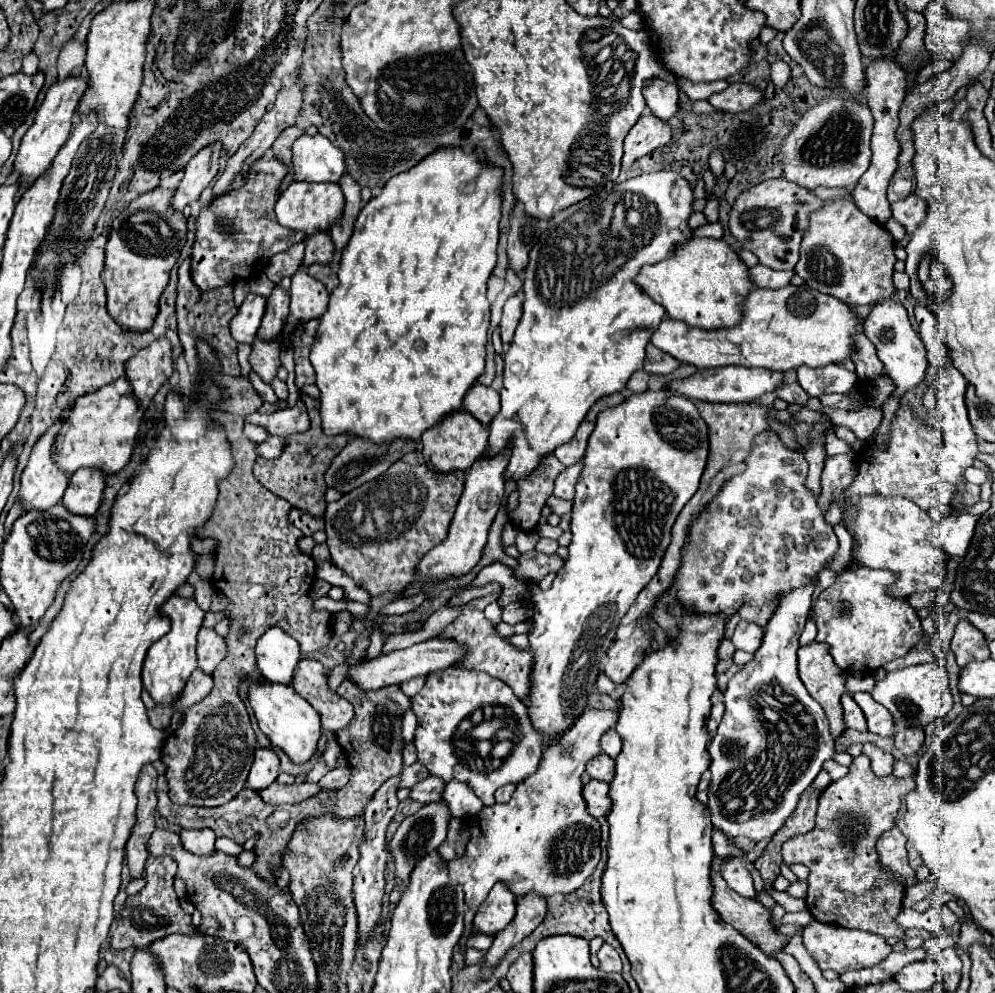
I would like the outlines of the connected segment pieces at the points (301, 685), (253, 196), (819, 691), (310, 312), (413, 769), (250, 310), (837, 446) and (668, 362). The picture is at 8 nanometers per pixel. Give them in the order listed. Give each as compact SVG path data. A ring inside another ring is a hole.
M302 658L296 668L292 686L304 700L308 700L318 710L324 730L336 732L352 724L352 704L328 688L326 668L318 660Z
M276 158L254 162L250 176L240 190L202 206L198 216L196 242L192 248L192 280L200 290L234 284L234 280L248 280L258 274L266 260L270 260L274 254L284 252L292 244L304 240L304 234L280 226L274 216L278 186L286 172L288 168ZM216 216L224 216L218 226Z
M810 642L798 650L798 674L810 696L820 702L830 722L830 732L838 738L844 730L840 696L846 692L846 678L832 662L824 642Z
M298 270L292 276L288 322L300 326L312 318L320 318L328 308L328 296L322 282L308 276L304 270Z
M414 762L412 766L404 768L404 772L402 772L402 788L404 788L404 786L412 788L414 784L418 784L420 780L424 780L424 778L428 778L428 776L430 776L430 774L424 770L424 766L420 766L420 762Z
M248 294L244 304L238 308L236 316L230 320L230 332L238 342L252 344L256 338L256 330L264 318L266 298L258 294Z
M831 427L826 436L826 452L828 456L834 456L836 454L852 452L852 449L843 440L836 437L833 427Z
M652 344L646 346L644 370L648 374L672 374L672 370L676 370L678 366L680 366L680 362L676 362L676 358L672 358L670 354L656 350L656 346L652 346Z

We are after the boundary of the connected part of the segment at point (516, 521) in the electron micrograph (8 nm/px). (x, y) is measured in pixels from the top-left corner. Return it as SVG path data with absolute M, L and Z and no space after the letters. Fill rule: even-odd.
M550 452L540 460L540 466L532 470L532 474L518 480L520 504L516 510L510 512L510 520L516 528L524 532L532 532L538 526L540 510L546 504L548 496L552 494L554 480L562 470L564 464L558 462L556 456Z

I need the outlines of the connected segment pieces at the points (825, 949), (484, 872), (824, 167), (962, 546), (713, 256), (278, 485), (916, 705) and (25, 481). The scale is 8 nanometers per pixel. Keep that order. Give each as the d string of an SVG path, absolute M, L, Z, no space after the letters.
M812 920L804 932L804 946L810 952L810 956L818 962L820 970L834 970L838 974L844 974L848 970L862 970L872 968L886 960L886 956L892 952L892 946L886 944L886 940L878 934L868 934L864 930L848 930L842 926L828 926L824 922Z
M586 708L568 730L564 730L544 748L544 760L540 762L540 770L528 776L526 780L518 782L518 788L510 802L484 806L476 816L470 818L470 840L466 844L466 852L462 858L448 862L448 872L450 878L458 880L458 884L464 888L466 906L472 912L480 908L480 904L496 882L506 884L516 898L528 892L536 892L544 898L550 898L554 894L576 892L592 876L592 870L596 870L596 864L602 856L602 834L600 822L588 814L588 804L582 796L584 784L580 776L586 768L586 762L600 754L600 738L618 722L618 714L618 708Z
M828 98L810 108L782 144L782 172L786 180L804 188L854 188L870 166L872 114L864 102Z
M958 512L958 516L948 516L946 520L934 522L930 530L930 540L934 546L942 548L950 556L964 556L974 534L978 516L970 512Z
M692 238L676 254L652 266L644 266L636 284L666 308L668 316L702 330L732 328L744 318L744 298L756 288L748 278L748 266L724 240Z
M302 394L302 398L308 406L308 414L310 414L310 422L312 422L310 428L304 434L288 436L280 458L276 458L276 460L260 458L254 466L254 476L264 488L268 488L270 492L288 500L294 508L298 508L306 514L312 514L312 516L324 516L324 510L326 510L324 492L328 488L324 482L324 474L326 474L328 466L332 464L332 458L348 444L350 434L326 436L320 426L320 402L306 394Z
M938 662L906 666L902 670L890 672L884 680L876 682L876 688L872 690L872 698L884 708L888 708L898 728L904 728L904 726L924 728L936 718L948 714L954 706L954 698L950 694L950 684L948 684L948 674Z
M60 424L52 426L32 448L28 466L20 478L20 492L18 502L22 504L24 512L28 510L48 510L62 500L62 494L68 486L68 474L56 468L50 458L50 450L56 438Z

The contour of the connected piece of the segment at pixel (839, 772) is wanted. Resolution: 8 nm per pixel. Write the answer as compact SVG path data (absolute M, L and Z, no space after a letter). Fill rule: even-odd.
M832 758L824 762L824 768L830 772L830 778L832 778L832 780L840 780L840 778L842 778L842 776L848 772L848 768L846 768L846 766L836 764Z

